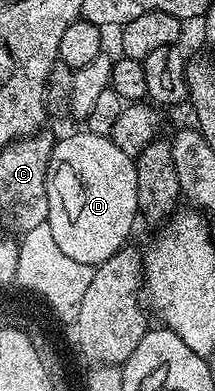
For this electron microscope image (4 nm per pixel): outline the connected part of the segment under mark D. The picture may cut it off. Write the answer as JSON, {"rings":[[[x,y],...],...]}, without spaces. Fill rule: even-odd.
{"rings":[[[81,131],[57,140],[50,155],[46,191],[49,195],[47,224],[59,249],[70,255],[70,259],[95,267],[129,244],[131,237],[128,236],[138,225],[138,171],[135,160],[126,151],[114,147],[111,137]]]}

